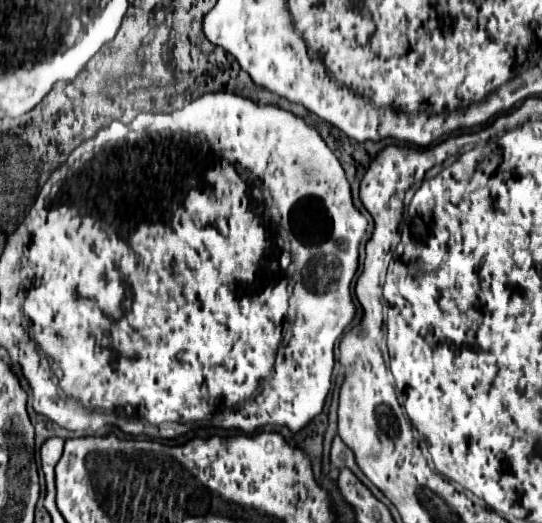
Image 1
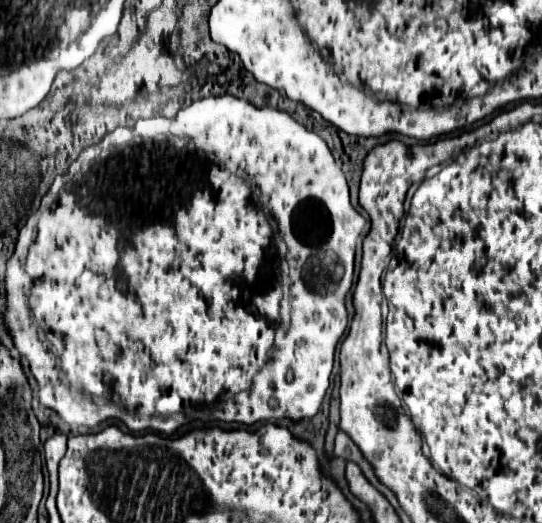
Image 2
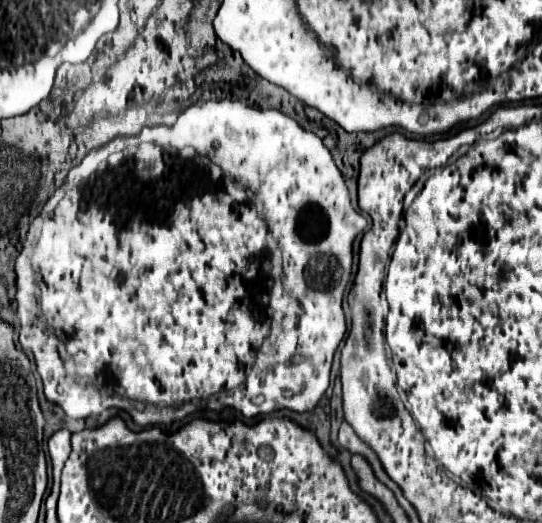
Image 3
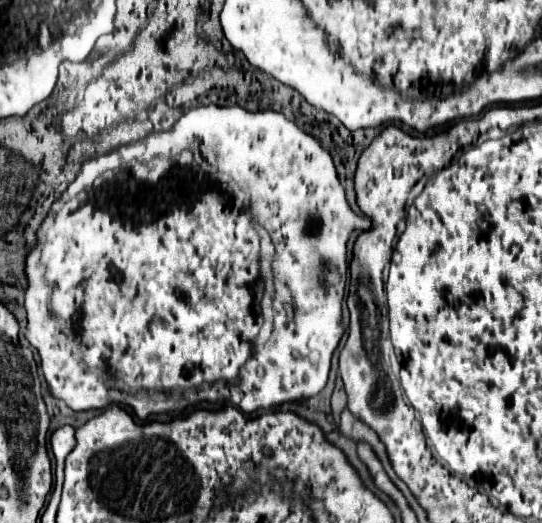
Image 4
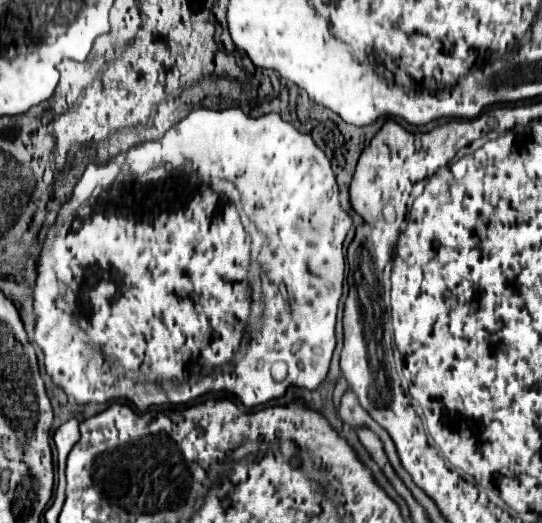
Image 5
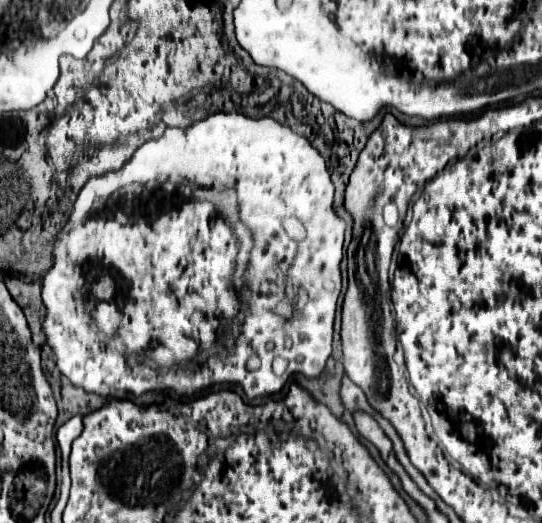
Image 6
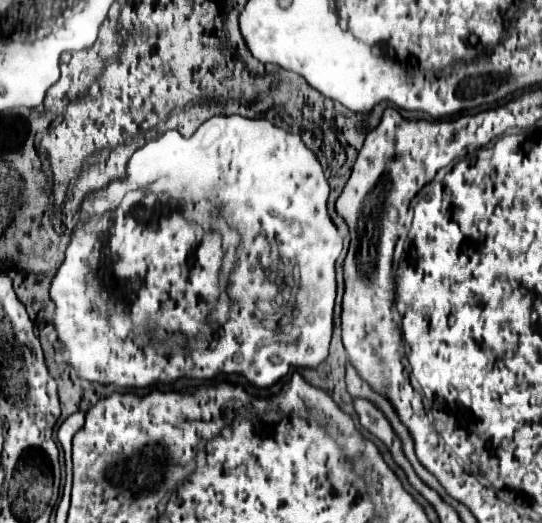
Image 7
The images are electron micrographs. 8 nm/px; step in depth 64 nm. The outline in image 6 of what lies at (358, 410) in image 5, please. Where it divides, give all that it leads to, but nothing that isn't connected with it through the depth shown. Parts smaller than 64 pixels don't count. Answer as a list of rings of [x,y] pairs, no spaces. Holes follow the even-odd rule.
[[[344,376],[344,380],[342,380],[342,400],[344,400],[344,404],[348,406],[350,412],[364,410],[364,412],[370,414],[366,394],[362,394],[362,388],[358,388],[348,376]]]

